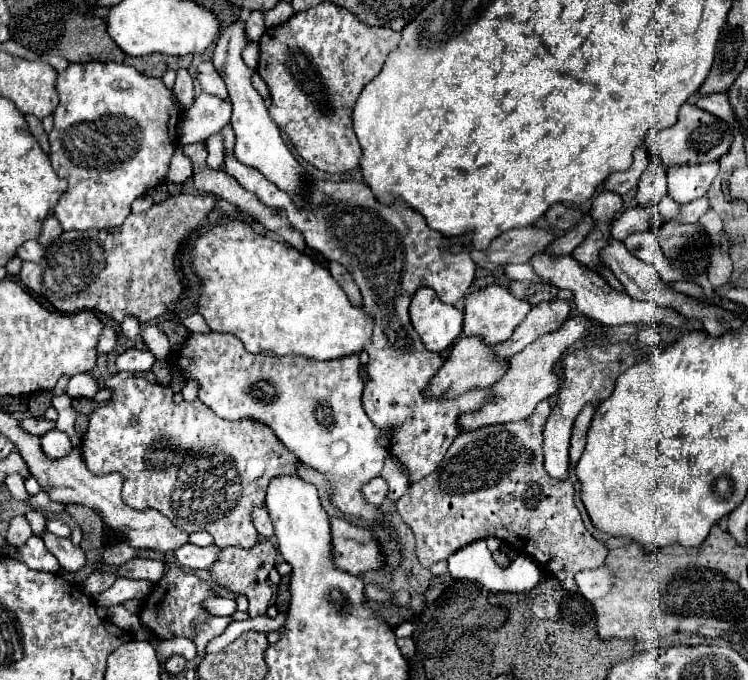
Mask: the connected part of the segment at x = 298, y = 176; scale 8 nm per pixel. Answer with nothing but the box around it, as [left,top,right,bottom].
[212,20,304,196]

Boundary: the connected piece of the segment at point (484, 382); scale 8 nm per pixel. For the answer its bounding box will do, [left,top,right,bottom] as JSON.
[426,336,508,398]

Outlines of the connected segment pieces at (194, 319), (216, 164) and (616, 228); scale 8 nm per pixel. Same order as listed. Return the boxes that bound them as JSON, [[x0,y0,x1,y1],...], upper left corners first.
[[184,314,210,332],[206,134,222,170],[610,206,648,240]]

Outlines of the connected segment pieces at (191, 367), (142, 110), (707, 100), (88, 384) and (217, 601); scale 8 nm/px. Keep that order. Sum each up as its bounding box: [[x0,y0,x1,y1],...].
[[176,334,394,530],[50,62,180,230],[696,92,732,122],[66,372,100,398],[204,598,236,616]]

